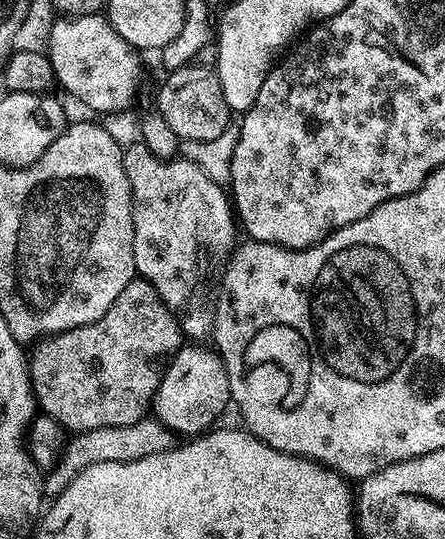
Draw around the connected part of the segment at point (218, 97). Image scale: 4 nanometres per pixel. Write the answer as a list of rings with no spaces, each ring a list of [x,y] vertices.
[[[194,63],[172,70],[157,93],[156,112],[167,119],[171,131],[175,131],[181,141],[215,139],[222,131],[227,131],[231,123],[231,111],[227,107],[227,99],[223,99],[223,87],[217,78],[216,68],[209,66],[208,69],[201,64]]]

